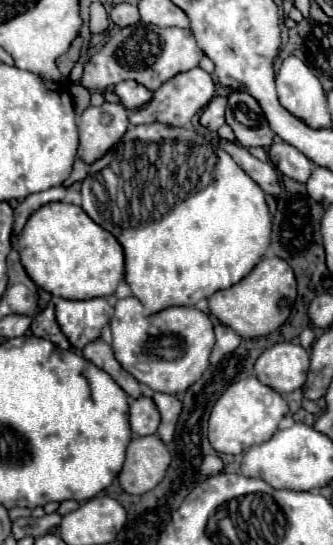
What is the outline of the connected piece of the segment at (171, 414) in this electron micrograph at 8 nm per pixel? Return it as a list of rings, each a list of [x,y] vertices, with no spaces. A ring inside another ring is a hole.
[[[154,392],[152,394],[152,400],[160,412],[160,426],[158,426],[158,436],[164,444],[168,444],[174,436],[174,428],[176,428],[176,422],[178,422],[178,416],[180,416],[180,410],[182,410],[182,402],[172,396],[172,394],[160,394],[160,392]]]

